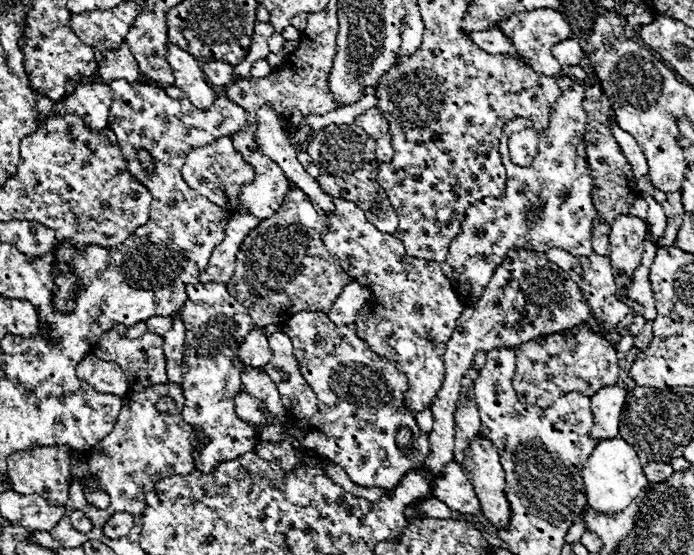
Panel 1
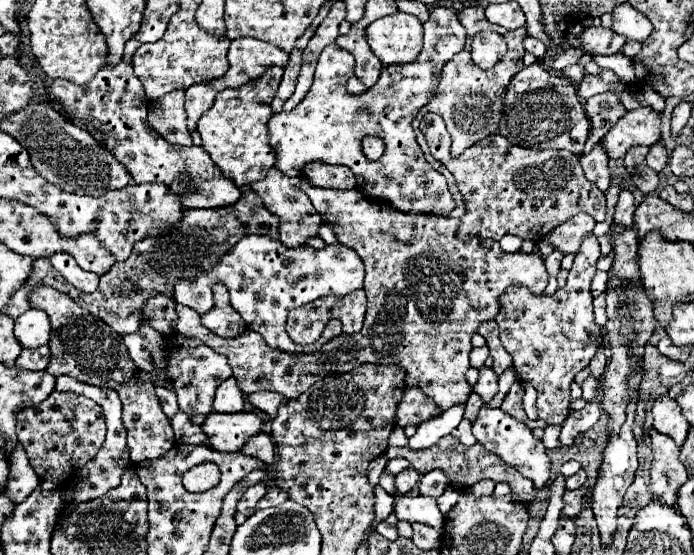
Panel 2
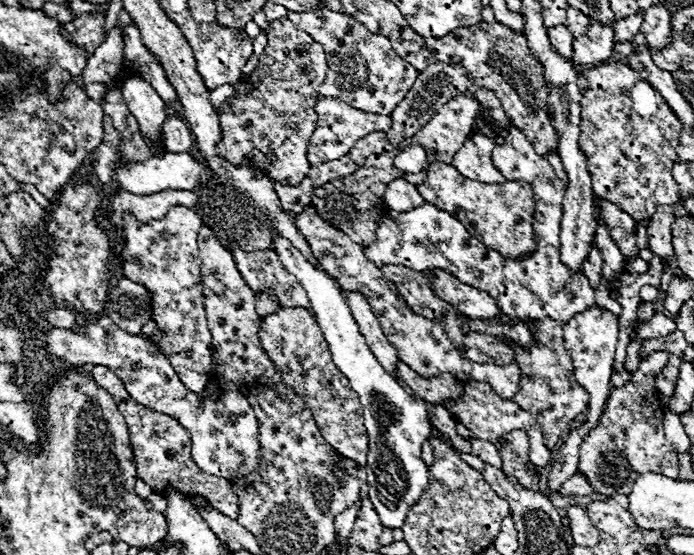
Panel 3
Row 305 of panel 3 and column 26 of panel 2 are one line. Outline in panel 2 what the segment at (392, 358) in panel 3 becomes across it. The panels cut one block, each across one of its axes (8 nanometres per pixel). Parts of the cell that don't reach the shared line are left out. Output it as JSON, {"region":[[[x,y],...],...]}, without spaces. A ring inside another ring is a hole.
{"region":[[[48,346],[24,348],[16,360],[16,366],[26,368],[26,370],[46,370],[48,360],[50,360],[50,348]]]}

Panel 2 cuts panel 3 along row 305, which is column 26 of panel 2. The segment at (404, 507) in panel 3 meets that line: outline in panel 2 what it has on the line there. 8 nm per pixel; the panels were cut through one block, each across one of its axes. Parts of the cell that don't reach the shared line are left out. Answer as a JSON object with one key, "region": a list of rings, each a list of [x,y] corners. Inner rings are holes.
{"region":[[[30,308],[28,312],[24,312],[16,324],[14,324],[14,334],[18,338],[18,342],[24,348],[38,348],[48,344],[50,338],[50,320],[46,312],[40,312],[38,308]]]}

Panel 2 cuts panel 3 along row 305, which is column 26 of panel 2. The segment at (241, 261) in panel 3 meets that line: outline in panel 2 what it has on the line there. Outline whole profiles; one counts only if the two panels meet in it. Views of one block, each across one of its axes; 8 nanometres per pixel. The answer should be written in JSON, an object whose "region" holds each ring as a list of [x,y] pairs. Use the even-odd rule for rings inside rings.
{"region":[[[242,186],[240,190],[242,190],[242,196],[232,206],[208,208],[208,210],[184,210],[180,224],[170,234],[158,236],[158,238],[148,236],[144,240],[138,240],[126,262],[116,262],[106,274],[100,276],[100,286],[92,294],[76,292],[74,286],[64,282],[60,272],[52,268],[50,258],[46,258],[46,256],[36,258],[28,280],[8,300],[8,304],[4,306],[2,312],[6,312],[10,318],[16,320],[20,314],[24,314],[30,308],[28,296],[36,286],[52,286],[52,288],[68,294],[74,302],[78,302],[90,314],[104,320],[118,334],[138,332],[138,328],[144,322],[142,308],[152,296],[156,296],[156,294],[172,296],[176,280],[192,280],[192,276],[196,276],[196,272],[208,272],[208,268],[212,268],[212,264],[216,264],[216,260],[220,260],[220,256],[224,256],[224,252],[232,250],[234,244],[248,234],[278,238],[278,218],[264,208],[260,196],[250,186]]]}

